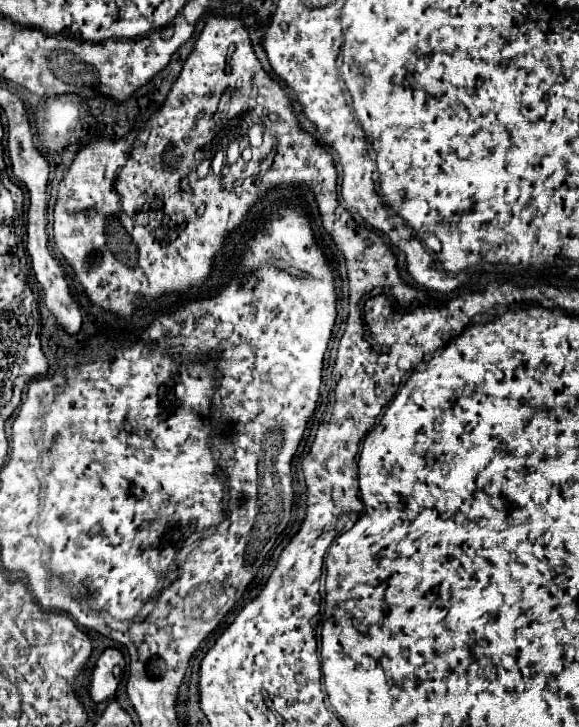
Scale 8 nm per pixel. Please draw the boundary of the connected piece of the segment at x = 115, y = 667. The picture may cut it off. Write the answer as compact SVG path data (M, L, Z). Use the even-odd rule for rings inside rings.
M107 648L103 654L97 658L93 672L91 672L91 682L89 682L89 696L93 702L103 702L111 698L121 682L121 676L125 672L125 658L117 648Z

